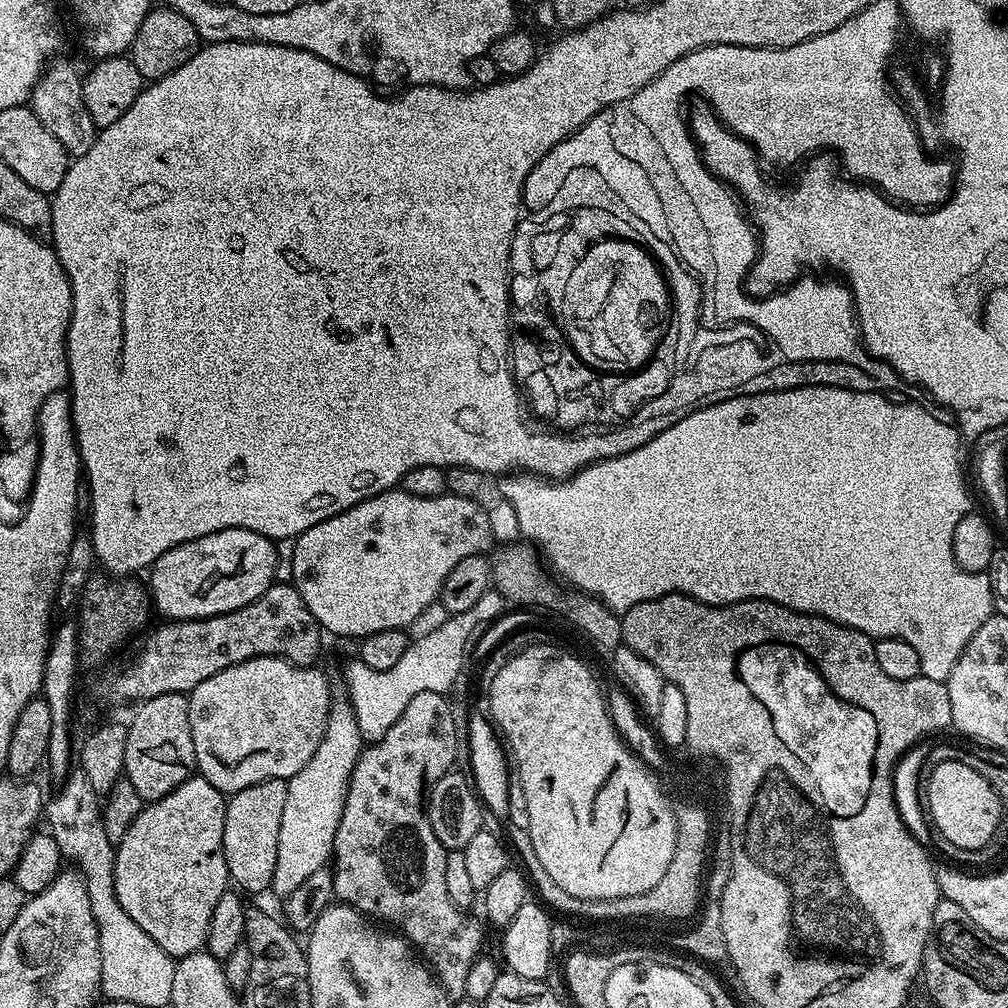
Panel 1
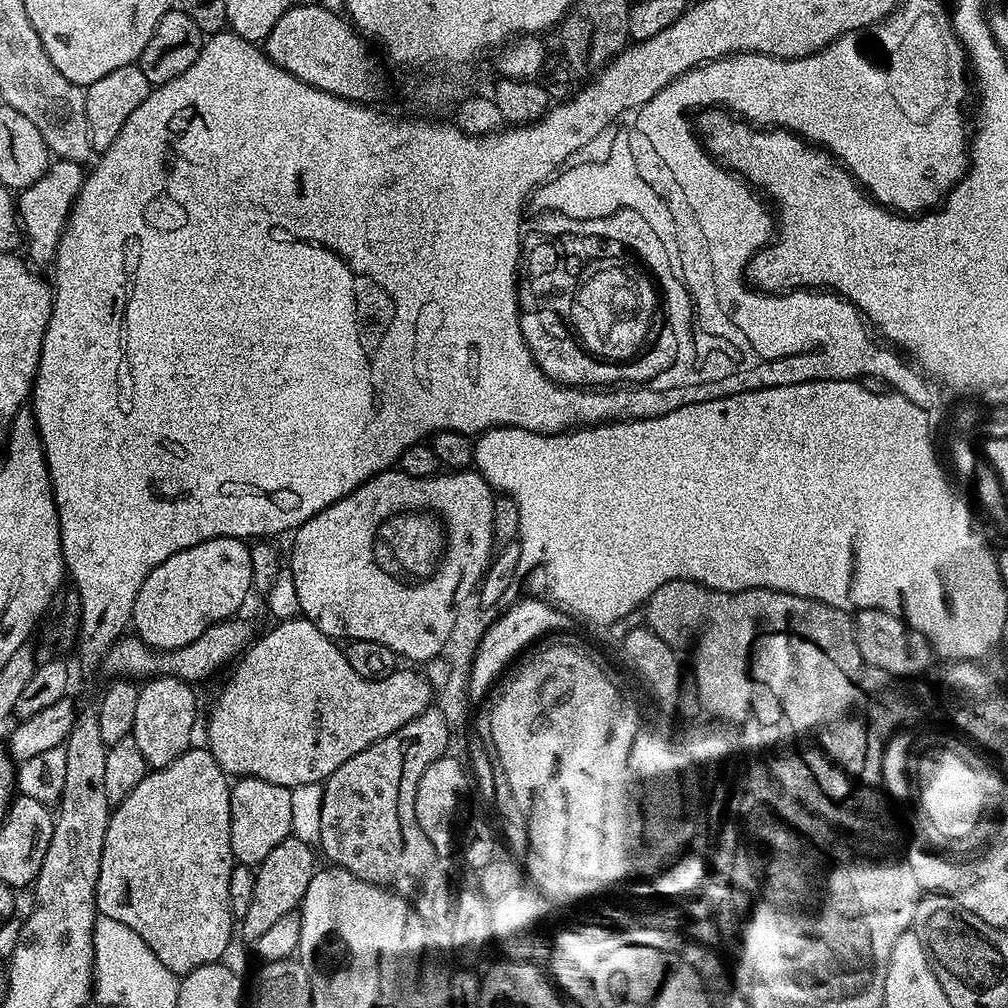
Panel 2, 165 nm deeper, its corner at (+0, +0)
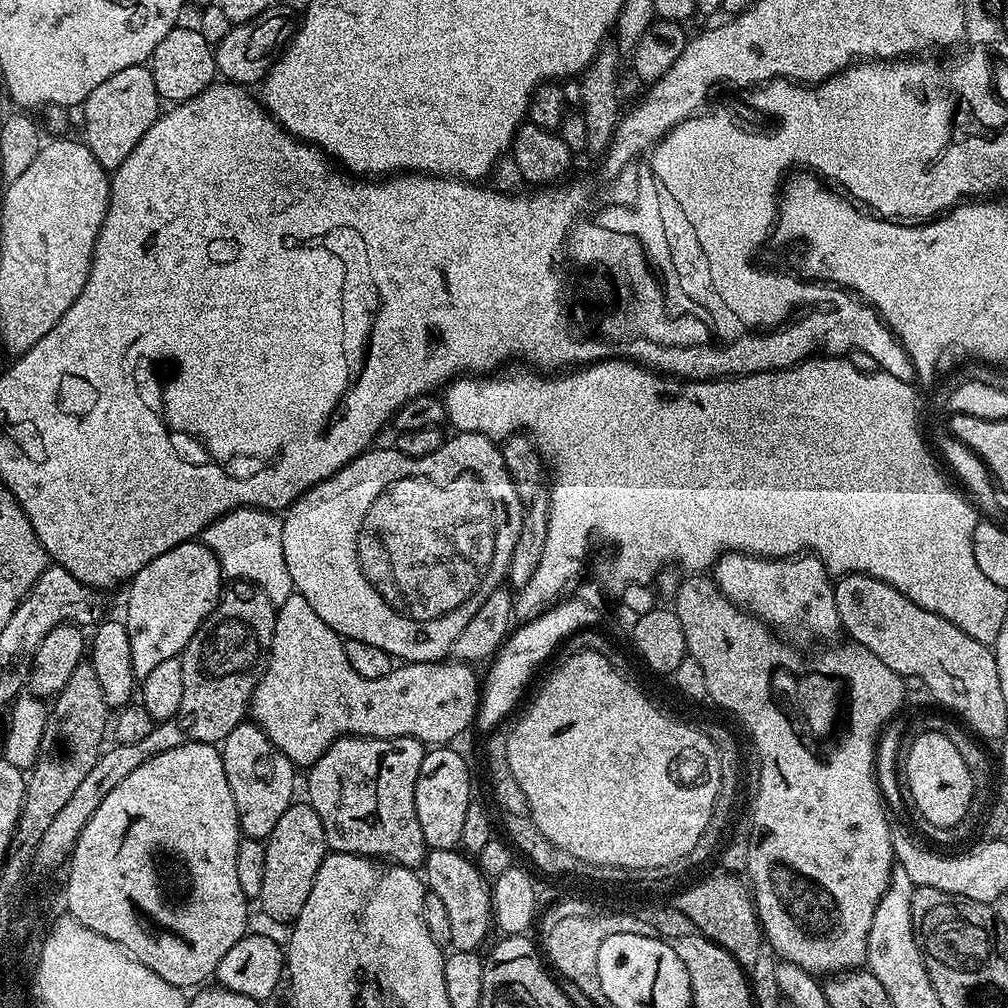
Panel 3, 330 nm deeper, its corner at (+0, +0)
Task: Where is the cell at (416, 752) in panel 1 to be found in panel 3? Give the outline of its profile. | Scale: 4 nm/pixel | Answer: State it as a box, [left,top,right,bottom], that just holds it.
[306,736,430,870]

